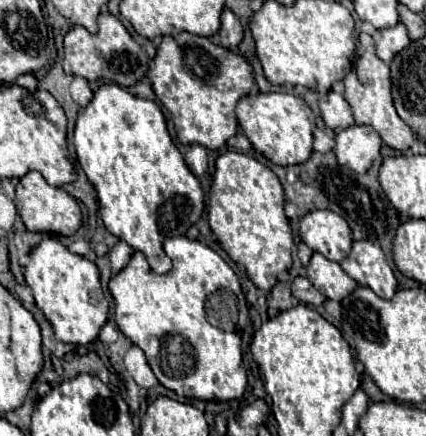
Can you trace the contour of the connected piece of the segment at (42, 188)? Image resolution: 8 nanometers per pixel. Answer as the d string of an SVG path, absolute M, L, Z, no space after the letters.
M28 172L26 176L20 178L16 186L16 208L18 214L22 216L26 228L30 232L48 232L48 234L58 234L58 236L72 236L80 224L82 224L82 214L78 202L62 188L50 186L40 172Z

